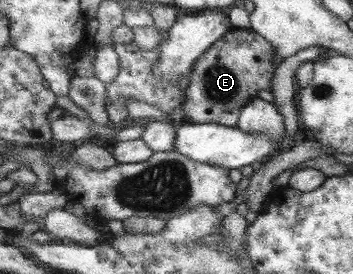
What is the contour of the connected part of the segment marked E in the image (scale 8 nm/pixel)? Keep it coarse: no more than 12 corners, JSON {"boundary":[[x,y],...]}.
{"boundary":[[232,26],[191,71],[188,123],[236,127],[272,92],[274,46]]}

